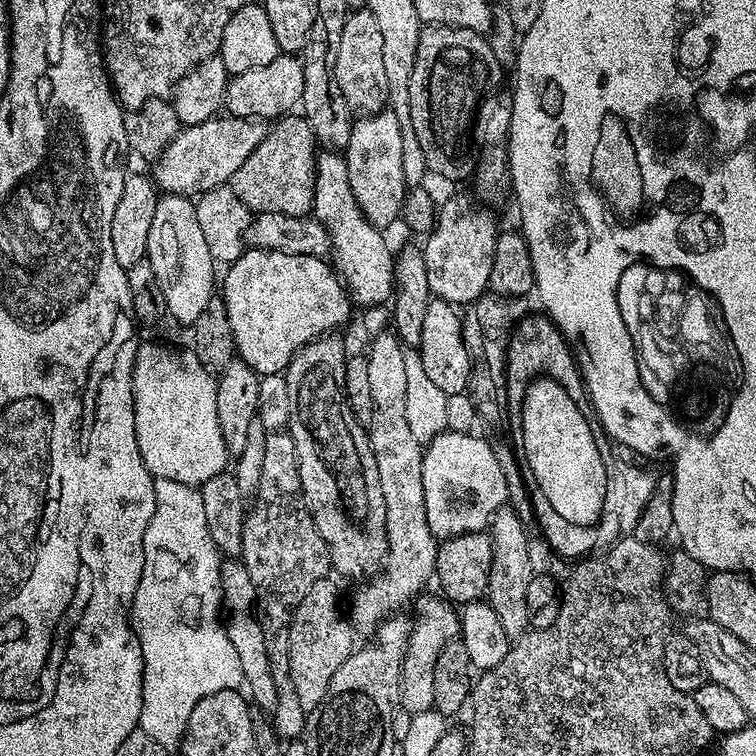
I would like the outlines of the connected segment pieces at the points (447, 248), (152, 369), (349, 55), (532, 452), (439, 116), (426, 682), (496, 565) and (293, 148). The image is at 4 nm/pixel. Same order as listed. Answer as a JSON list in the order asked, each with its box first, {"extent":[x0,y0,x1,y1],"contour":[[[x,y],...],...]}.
[{"extent":[423,195,498,306],"contour":[[[471,195],[452,196],[439,205],[436,226],[423,241],[426,278],[433,297],[457,306],[471,305],[489,291],[498,235],[496,216],[491,207],[481,206]]]},{"extent":[132,343,230,487],"contour":[[[141,343],[136,349],[132,393],[135,402],[135,440],[147,469],[155,479],[182,482],[183,485],[200,487],[223,473],[229,465],[230,457],[226,450],[218,421],[217,379],[202,366],[195,353],[186,350],[163,348],[160,344]]]},{"extent":[334,6,388,113],"contour":[[[366,6],[349,11],[346,26],[342,26],[342,42],[338,46],[338,62],[334,62],[334,78],[338,78],[338,90],[342,90],[342,98],[346,98],[353,113],[385,111],[388,83],[382,58],[382,29],[378,26],[376,15]]]},{"extent":[524,384,607,530],"contour":[[[535,384],[528,392],[524,407],[524,445],[532,469],[540,476],[540,485],[548,492],[548,500],[564,512],[567,520],[580,520],[581,530],[594,525],[596,512],[606,495],[607,474],[600,468],[600,456],[592,448],[588,424],[580,420],[580,412],[572,408],[572,400],[556,388],[556,384]]]},{"extent":[408,24,501,180],"contour":[[[445,24],[428,26],[421,31],[418,54],[408,83],[410,122],[414,122],[414,134],[418,134],[422,154],[426,154],[426,166],[433,177],[436,175],[444,180],[464,180],[475,173],[478,149],[474,129],[480,119],[481,107],[485,99],[497,91],[495,88],[500,84],[500,77],[501,68],[489,41],[481,33],[465,28],[451,28]]]},{"extent":[399,594,460,714],"contour":[[[428,594],[421,595],[415,601],[416,616],[412,620],[412,633],[408,639],[408,649],[402,662],[400,675],[399,707],[413,714],[430,712],[434,709],[434,662],[438,662],[438,653],[446,642],[460,635],[459,611],[447,599],[431,600]]]},{"extent":[486,506,534,638],"contour":[[[500,506],[492,516],[492,573],[486,599],[488,605],[498,614],[502,621],[502,630],[510,638],[519,638],[529,631],[528,615],[526,614],[526,590],[530,590],[530,578],[534,575],[530,566],[530,550],[528,542],[530,533],[524,529],[525,521],[511,506]]]},{"extent":[230,114,318,216],"contour":[[[300,114],[277,119],[269,127],[268,136],[254,154],[238,166],[230,186],[234,194],[253,213],[274,211],[279,214],[307,216],[312,212],[318,145],[312,127]]]}]

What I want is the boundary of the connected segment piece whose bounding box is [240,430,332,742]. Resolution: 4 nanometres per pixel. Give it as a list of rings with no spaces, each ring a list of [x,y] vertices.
[[[291,431],[267,433],[261,482],[258,483],[254,501],[256,505],[251,505],[244,519],[240,556],[256,587],[256,614],[260,617],[262,638],[266,638],[266,655],[270,661],[270,674],[274,674],[276,709],[271,717],[272,727],[276,729],[277,736],[291,742],[304,735],[306,709],[302,706],[302,702],[298,702],[298,694],[294,691],[294,682],[290,678],[290,622],[298,602],[306,598],[306,590],[310,590],[314,582],[325,579],[332,568],[332,559],[328,557],[326,542],[322,534],[318,534],[318,526],[314,526],[314,518],[309,514],[308,504],[304,500],[303,492],[300,491],[298,450],[294,446]]]

